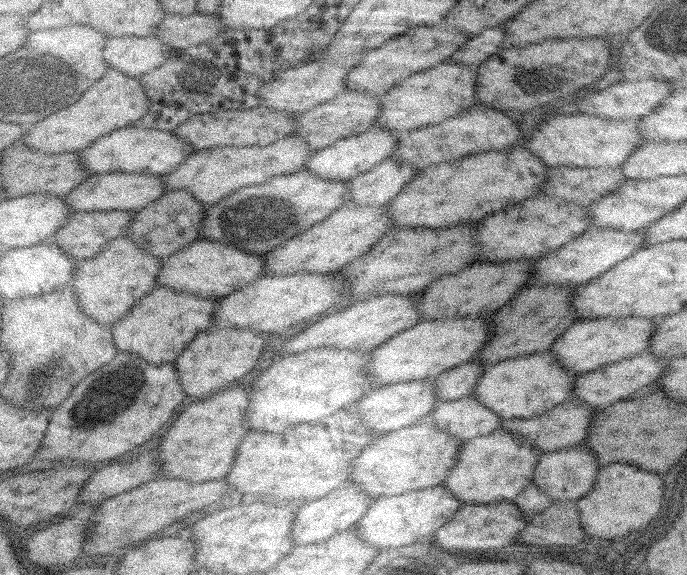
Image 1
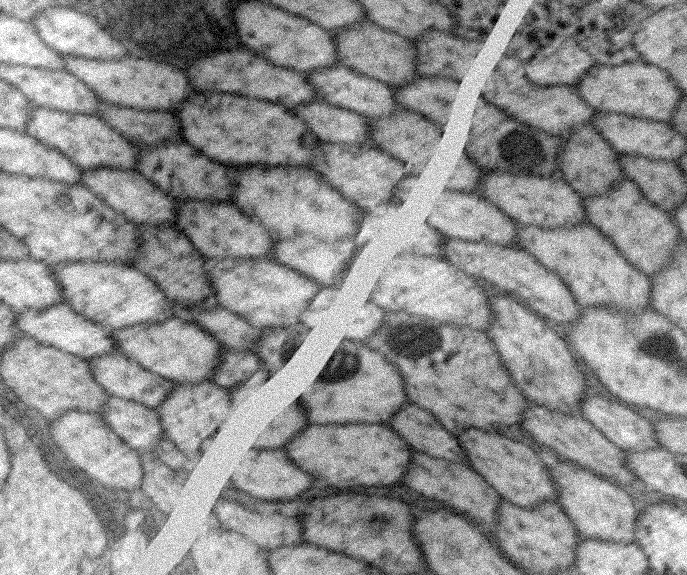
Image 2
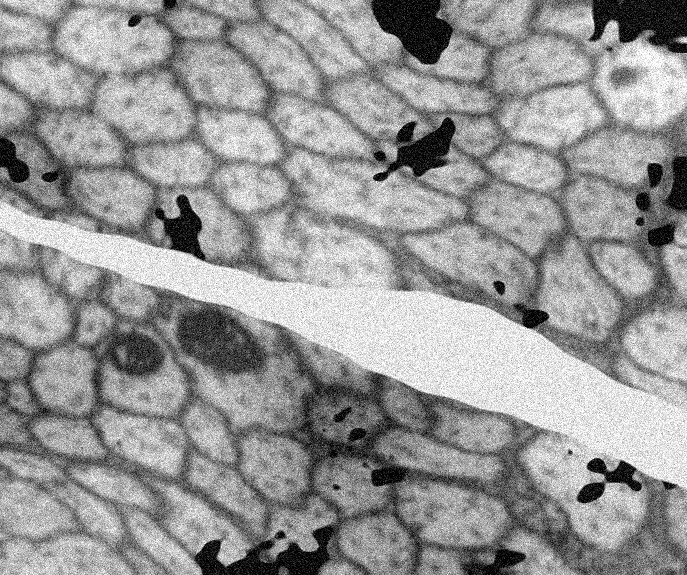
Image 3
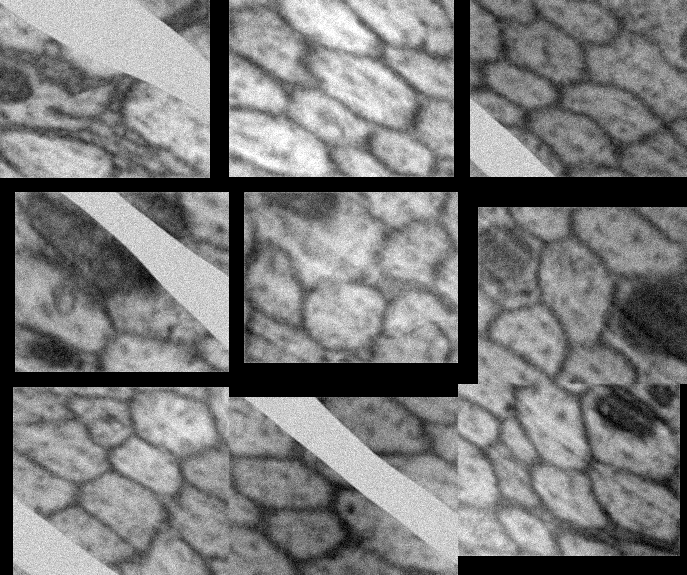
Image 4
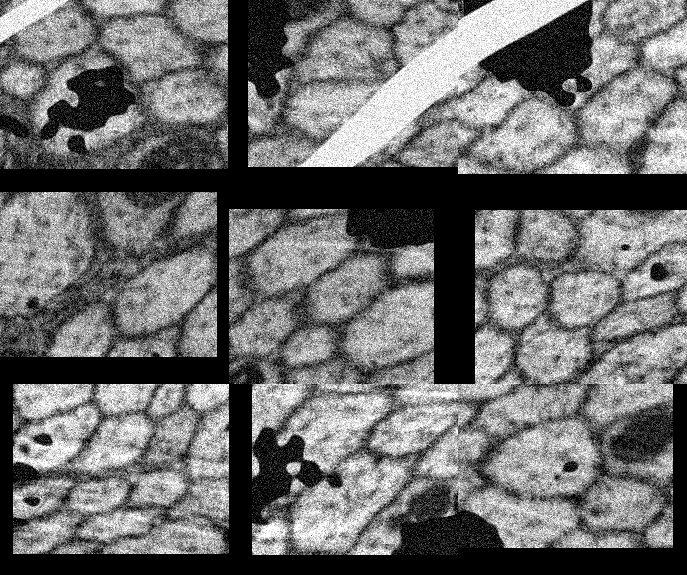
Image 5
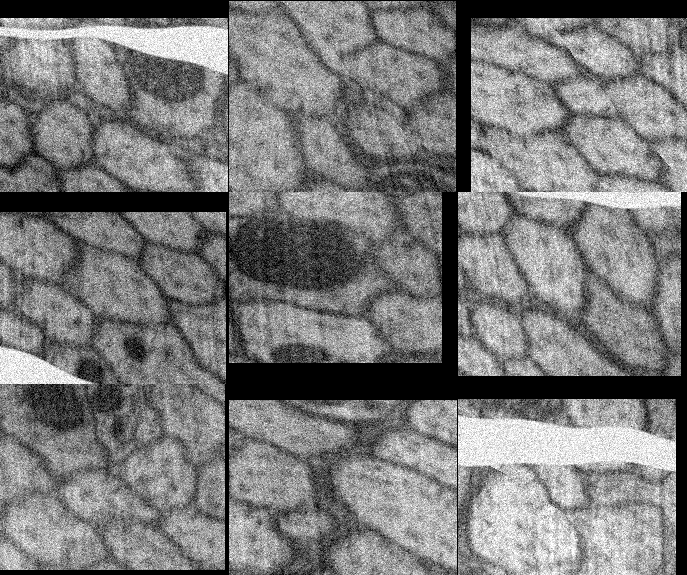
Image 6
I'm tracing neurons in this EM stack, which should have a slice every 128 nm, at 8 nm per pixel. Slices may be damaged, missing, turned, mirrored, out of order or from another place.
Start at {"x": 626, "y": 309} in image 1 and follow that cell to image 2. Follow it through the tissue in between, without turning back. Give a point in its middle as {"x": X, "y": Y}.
{"x": 85, "y": 230}

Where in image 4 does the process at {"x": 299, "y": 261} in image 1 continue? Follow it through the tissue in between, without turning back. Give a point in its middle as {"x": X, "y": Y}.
{"x": 247, "y": 429}

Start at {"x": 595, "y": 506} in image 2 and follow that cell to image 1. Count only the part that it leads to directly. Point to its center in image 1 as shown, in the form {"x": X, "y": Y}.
{"x": 156, "y": 571}

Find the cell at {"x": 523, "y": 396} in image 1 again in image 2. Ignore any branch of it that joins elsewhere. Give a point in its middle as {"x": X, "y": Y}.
{"x": 179, "y": 352}

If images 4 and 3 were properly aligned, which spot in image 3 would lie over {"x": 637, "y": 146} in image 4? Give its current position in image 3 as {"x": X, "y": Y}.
{"x": 312, "y": 64}

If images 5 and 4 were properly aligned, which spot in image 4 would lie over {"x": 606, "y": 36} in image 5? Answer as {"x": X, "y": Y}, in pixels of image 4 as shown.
{"x": 566, "y": 71}

